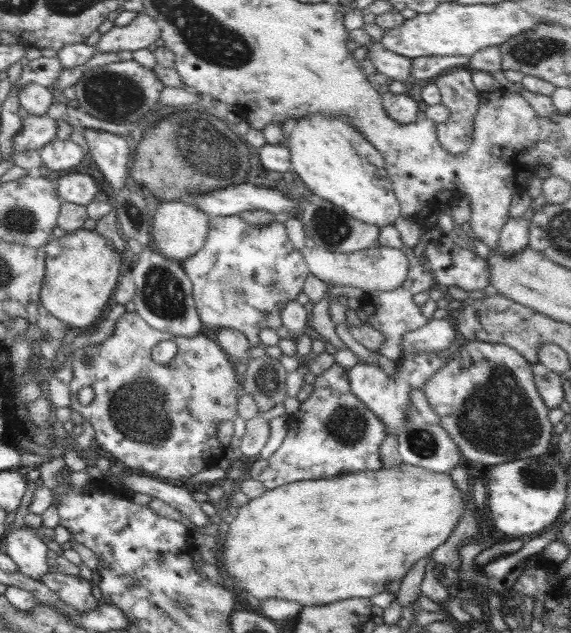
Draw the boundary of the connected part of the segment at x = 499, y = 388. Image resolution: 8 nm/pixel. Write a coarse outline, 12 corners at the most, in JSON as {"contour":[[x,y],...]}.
{"contour":[[462,347],[422,389],[464,461],[543,456],[553,426],[512,347]]}

